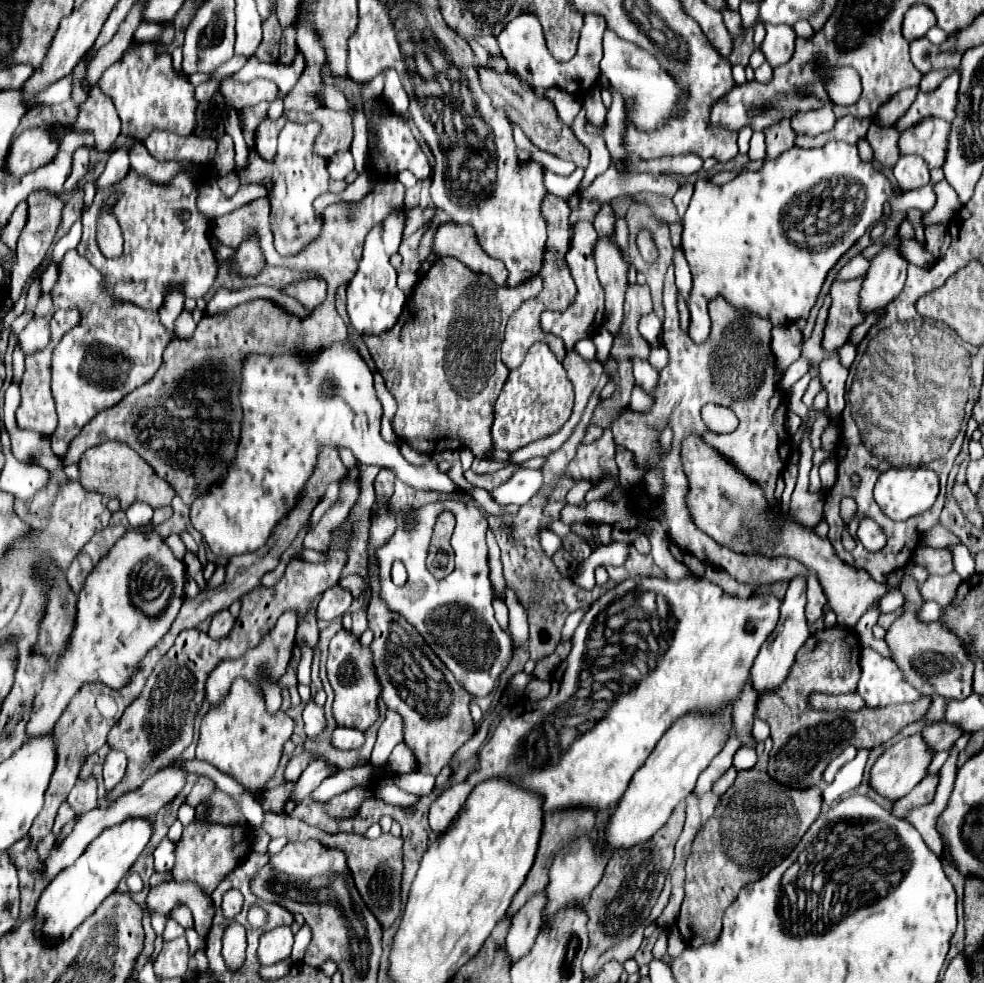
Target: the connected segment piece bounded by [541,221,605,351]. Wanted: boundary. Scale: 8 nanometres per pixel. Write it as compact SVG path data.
M581 221L581 223L575 225L575 235L573 235L573 241L571 241L571 249L569 249L565 259L567 259L567 265L571 269L573 281L577 285L577 295L565 311L545 311L541 315L541 327L547 333L553 333L553 335L561 337L567 351L573 351L577 341L581 341L585 337L591 337L599 329L599 325L603 323L603 301L605 299L603 299L603 287L599 283L597 271L595 271L595 259L593 259L595 241L597 241L597 233L595 233L591 223Z

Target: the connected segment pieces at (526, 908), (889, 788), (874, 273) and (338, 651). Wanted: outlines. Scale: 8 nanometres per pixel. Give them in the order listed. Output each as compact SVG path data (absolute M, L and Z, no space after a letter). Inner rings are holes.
M539 891L513 915L507 935L507 951L513 961L531 951L535 935L539 933L539 925L543 921L543 901L547 901L547 897L543 897L543 891Z
M919 733L903 737L899 743L885 749L883 755L875 761L875 765L871 769L871 785L873 785L873 789L879 795L883 795L883 797L887 797L891 801L897 801L897 799L905 797L927 775L927 769L931 765L933 755L935 755L935 751L923 741L923 737Z
M897 243L885 245L885 247L871 259L871 267L869 267L867 275L865 275L863 289L861 289L861 309L863 309L867 315L873 313L875 309L885 307L887 303L891 303L891 301L901 293L903 283L905 283L905 277L907 277L907 265L909 265L909 261L901 255Z
M339 631L329 643L327 679L335 691L333 717L339 727L351 727L351 729L365 731L379 719L377 697L381 695L381 685L371 665L371 651L363 649L359 645L359 639L351 635L349 631Z

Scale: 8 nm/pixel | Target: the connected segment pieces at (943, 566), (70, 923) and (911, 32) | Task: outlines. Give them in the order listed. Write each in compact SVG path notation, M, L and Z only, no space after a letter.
M925 547L925 549L917 549L913 553L913 559L927 567L927 571L931 575L947 575L953 571L953 561L951 561L951 551L949 549L933 549L933 547Z
M131 817L119 825L107 827L95 841L91 841L83 855L77 859L77 863L59 873L43 891L35 909L35 919L45 921L43 937L47 937L49 941L69 937L73 929L77 929L91 913L95 913L103 899L117 889L119 881L137 861L137 857L149 843L151 835L153 835L151 819Z
M913 5L903 19L903 37L907 41L925 37L927 31L935 27L935 23L935 15L931 13L931 9L927 9L927 5Z

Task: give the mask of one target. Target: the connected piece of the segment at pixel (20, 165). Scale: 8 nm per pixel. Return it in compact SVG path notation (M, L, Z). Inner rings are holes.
M27 129L13 139L11 153L7 157L7 171L15 177L21 177L51 163L57 157L57 151L59 137L53 135L49 129Z

